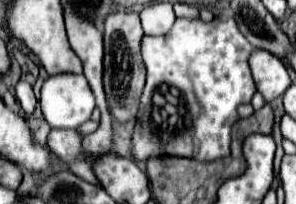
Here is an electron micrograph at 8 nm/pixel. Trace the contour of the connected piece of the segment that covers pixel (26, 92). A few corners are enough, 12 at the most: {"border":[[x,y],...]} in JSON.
{"border":[[24,79],[16,85],[16,99],[26,119],[34,113],[37,99]]}

